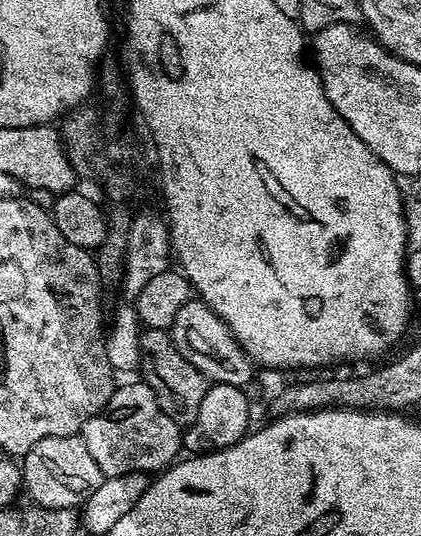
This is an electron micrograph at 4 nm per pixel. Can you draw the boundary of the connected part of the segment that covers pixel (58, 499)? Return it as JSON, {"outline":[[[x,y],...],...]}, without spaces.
{"outline":[[[79,435],[42,438],[22,457],[22,488],[33,505],[41,508],[79,509],[85,500],[98,490],[101,482],[98,462],[86,450],[86,442]]]}

